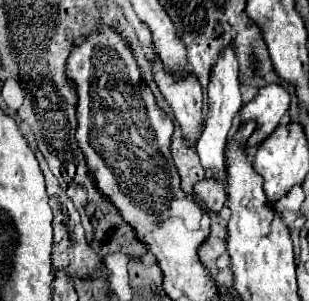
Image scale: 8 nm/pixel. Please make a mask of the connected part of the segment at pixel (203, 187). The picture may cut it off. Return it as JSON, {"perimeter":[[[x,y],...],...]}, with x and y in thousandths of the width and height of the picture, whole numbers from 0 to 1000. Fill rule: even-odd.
{"perimeter":[[[673,591],[628,611],[628,651],[686,704],[712,704],[731,671],[725,618],[699,611],[699,598],[673,598]]]}

